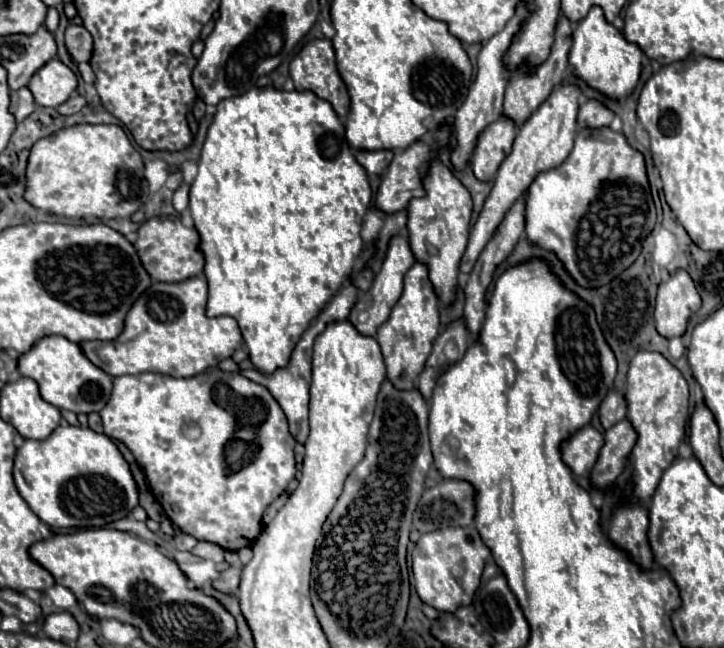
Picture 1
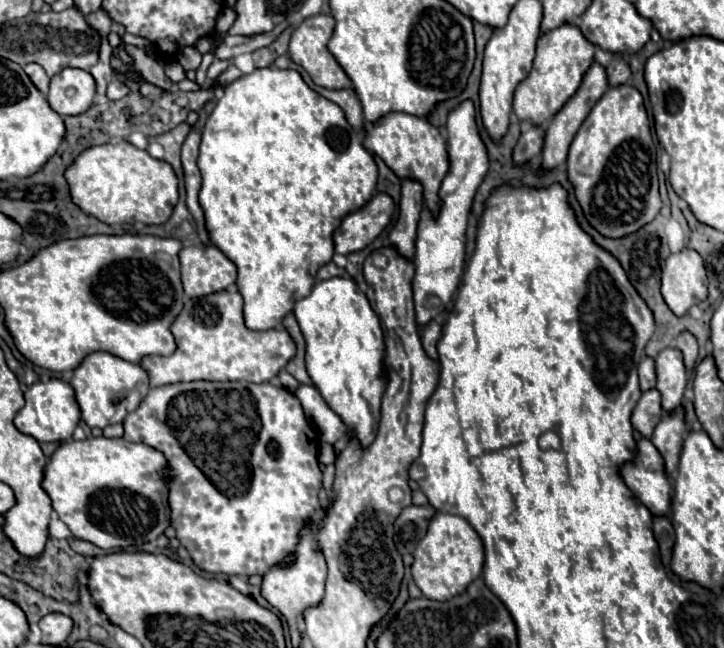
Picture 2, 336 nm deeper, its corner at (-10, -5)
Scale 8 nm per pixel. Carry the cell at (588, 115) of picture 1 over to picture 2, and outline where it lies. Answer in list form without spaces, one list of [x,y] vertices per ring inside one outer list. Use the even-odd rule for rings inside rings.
[[[614,55],[614,61],[606,67],[606,75],[610,87],[620,87],[624,83],[630,83],[630,67],[620,55]]]

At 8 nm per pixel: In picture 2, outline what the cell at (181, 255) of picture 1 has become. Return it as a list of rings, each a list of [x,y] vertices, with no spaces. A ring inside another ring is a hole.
[[[212,243],[182,247],[180,271],[188,297],[204,297],[222,291],[236,281],[236,265]]]

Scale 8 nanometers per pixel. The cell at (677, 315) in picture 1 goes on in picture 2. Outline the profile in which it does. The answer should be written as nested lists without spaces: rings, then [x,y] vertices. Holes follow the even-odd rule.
[[[684,249],[670,255],[662,267],[662,297],[676,317],[684,317],[692,305],[708,297],[708,277],[702,257]]]

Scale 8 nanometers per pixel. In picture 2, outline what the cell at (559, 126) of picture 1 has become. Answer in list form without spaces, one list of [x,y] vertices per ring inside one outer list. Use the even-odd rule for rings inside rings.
[[[562,25],[540,37],[532,71],[514,93],[514,113],[518,121],[528,121],[534,127],[542,127],[546,121],[550,121],[564,107],[564,103],[568,103],[568,99],[580,89],[580,83],[592,63],[594,45],[584,39],[576,25]]]

